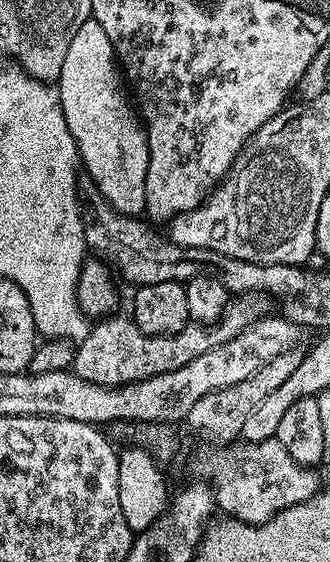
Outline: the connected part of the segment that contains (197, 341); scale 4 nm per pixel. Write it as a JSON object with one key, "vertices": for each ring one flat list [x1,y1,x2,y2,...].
{"vertices":[[246,293,231,302,217,323,203,325,191,321,186,324,184,329,180,329,171,335,149,335,141,331,135,325,133,318,130,317,126,317,126,319,106,317,101,321,95,322,91,326,86,340,77,344,72,369,77,375,85,379,91,379,94,383,103,383,105,387,121,387,123,383,138,383,141,379,156,377,160,373,168,373,172,369,180,369,180,365,188,365,188,361,200,357,200,353,208,353,208,349,228,341,243,331,249,323,253,323,255,319,265,316,269,312,266,310,270,306,272,306,272,303,267,296,261,293]]}

